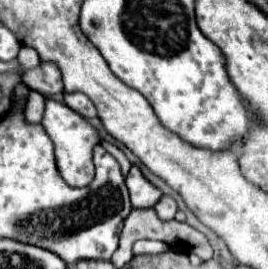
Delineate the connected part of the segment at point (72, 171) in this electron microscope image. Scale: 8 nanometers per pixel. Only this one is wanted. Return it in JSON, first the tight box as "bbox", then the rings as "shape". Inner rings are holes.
{"bbox":[40,98,100,188],"shape":[[[54,98],[46,100],[44,106],[44,116],[40,122],[46,130],[46,134],[50,136],[50,140],[54,142],[54,156],[56,156],[56,166],[60,176],[64,178],[64,182],[68,186],[76,186],[82,188],[86,184],[90,184],[94,180],[94,164],[92,164],[92,150],[94,146],[100,144],[100,134],[98,130],[84,120],[78,112],[70,110],[66,104],[56,102]]]}

